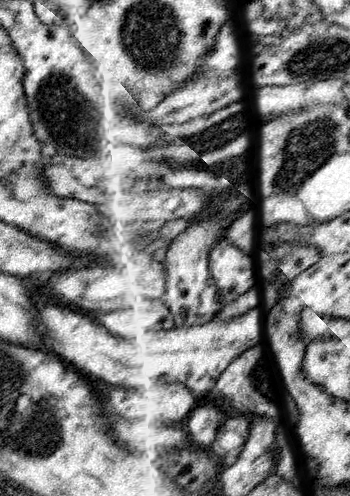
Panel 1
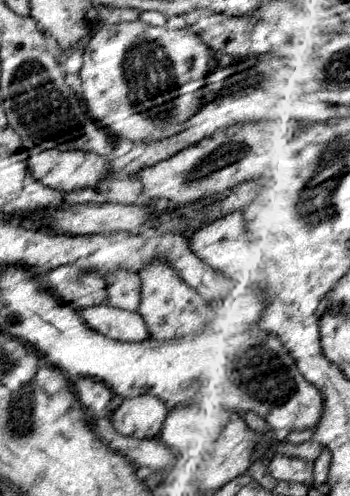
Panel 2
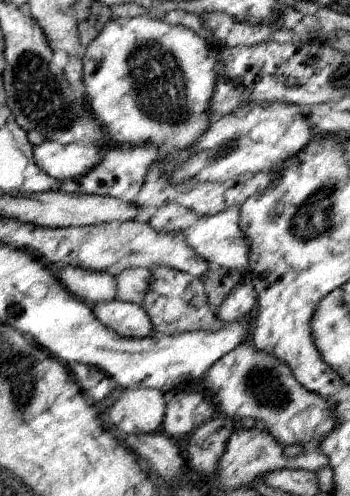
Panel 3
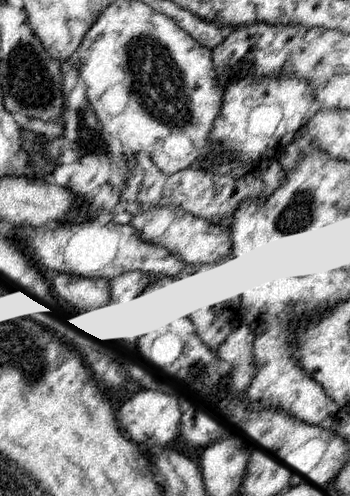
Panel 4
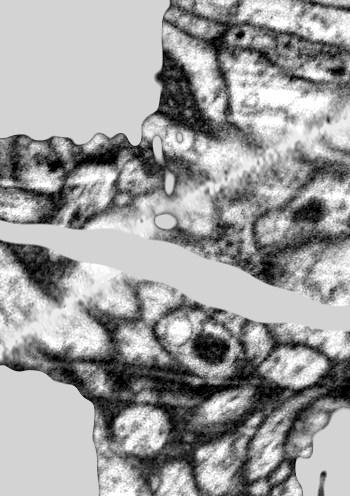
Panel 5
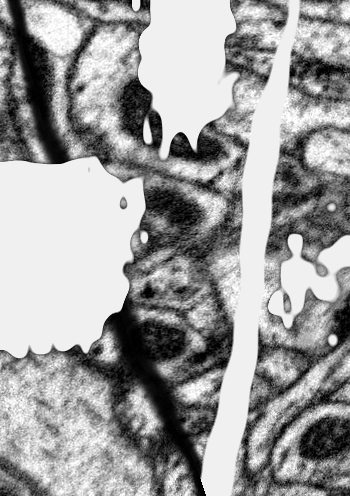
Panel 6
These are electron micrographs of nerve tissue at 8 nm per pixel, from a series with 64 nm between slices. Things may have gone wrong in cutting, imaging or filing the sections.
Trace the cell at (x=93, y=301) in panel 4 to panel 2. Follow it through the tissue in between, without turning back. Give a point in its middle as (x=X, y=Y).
(x=81, y=289)

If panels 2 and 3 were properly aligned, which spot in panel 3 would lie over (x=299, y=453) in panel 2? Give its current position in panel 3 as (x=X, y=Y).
(x=297, y=462)

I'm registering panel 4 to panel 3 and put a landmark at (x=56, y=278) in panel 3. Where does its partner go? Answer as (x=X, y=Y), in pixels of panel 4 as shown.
(x=41, y=283)

